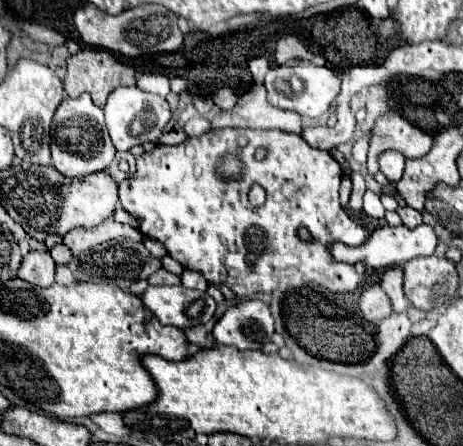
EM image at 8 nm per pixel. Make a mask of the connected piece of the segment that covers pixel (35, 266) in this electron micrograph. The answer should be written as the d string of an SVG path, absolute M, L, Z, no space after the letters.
M29 251L23 257L17 275L31 285L49 287L55 283L55 261L51 259L49 251Z

